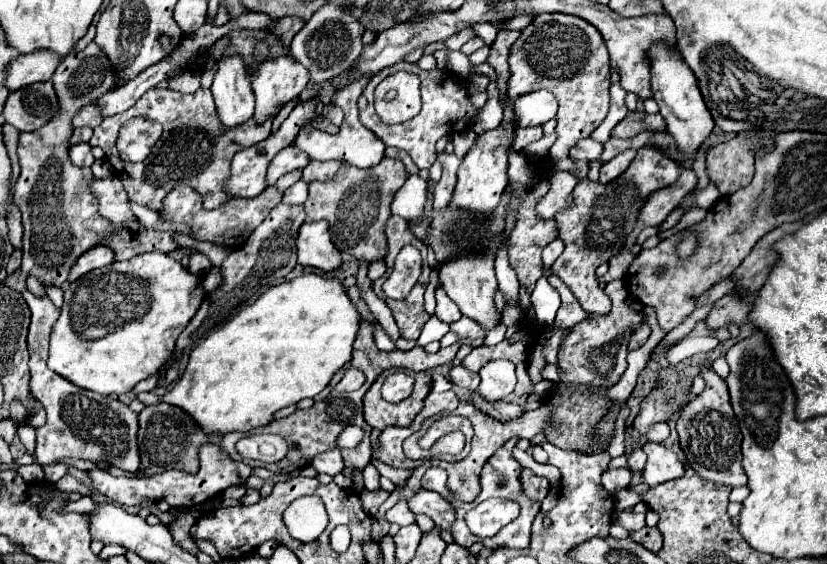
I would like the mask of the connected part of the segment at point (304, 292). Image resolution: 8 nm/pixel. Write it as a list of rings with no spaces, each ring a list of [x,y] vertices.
[[[308,272],[290,282],[276,284],[254,304],[217,326],[202,344],[190,352],[184,374],[176,386],[162,396],[162,400],[186,410],[206,432],[212,434],[228,434],[234,430],[248,432],[250,428],[266,426],[276,410],[296,404],[302,398],[314,398],[328,386],[332,376],[344,364],[350,364],[360,322],[362,316],[338,278]]]

